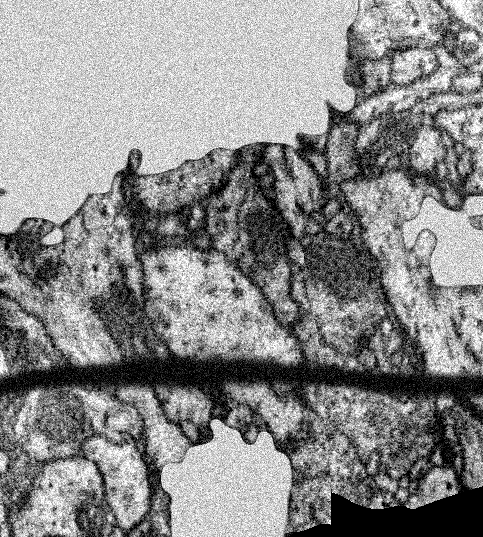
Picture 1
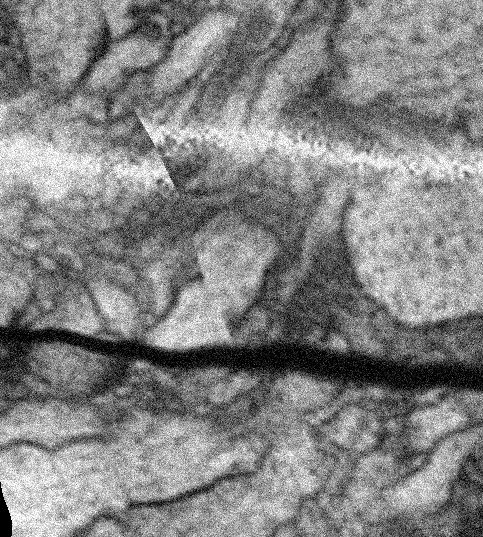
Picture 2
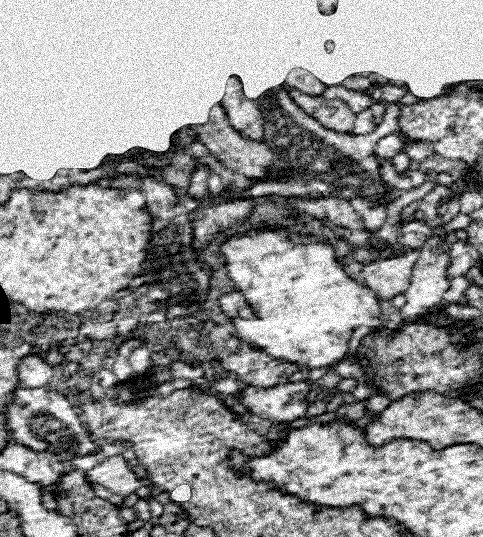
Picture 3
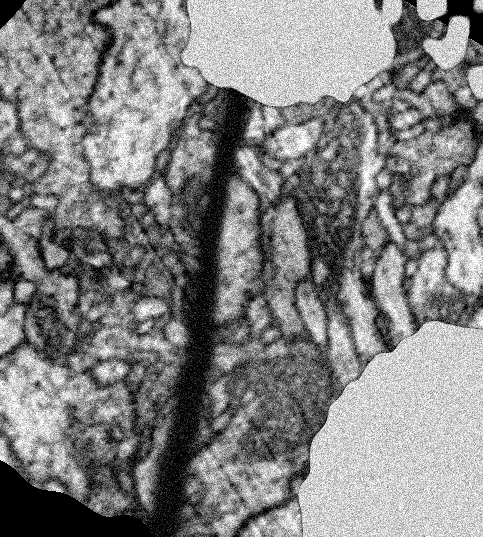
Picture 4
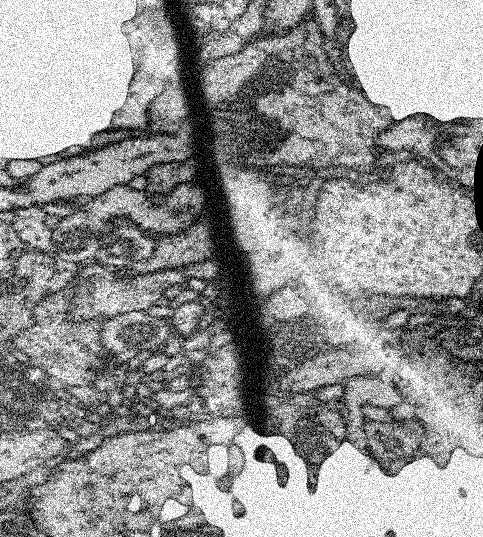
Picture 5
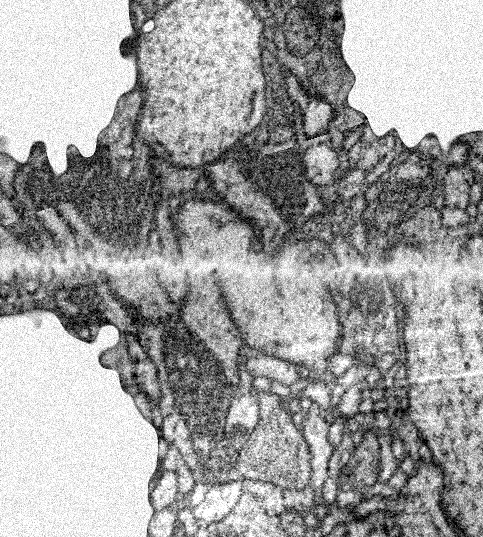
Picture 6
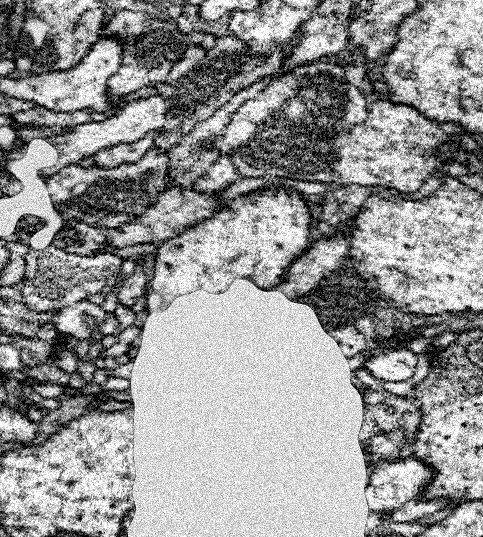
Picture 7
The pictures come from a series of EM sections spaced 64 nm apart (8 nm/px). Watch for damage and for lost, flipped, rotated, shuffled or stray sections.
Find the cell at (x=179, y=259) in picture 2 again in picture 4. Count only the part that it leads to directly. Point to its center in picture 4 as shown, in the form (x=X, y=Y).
(x=267, y=184)

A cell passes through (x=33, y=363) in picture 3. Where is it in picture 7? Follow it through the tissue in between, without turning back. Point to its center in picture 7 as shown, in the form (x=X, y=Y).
(x=399, y=366)

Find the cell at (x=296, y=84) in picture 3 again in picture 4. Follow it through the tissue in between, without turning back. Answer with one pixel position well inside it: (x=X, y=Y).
(x=387, y=282)

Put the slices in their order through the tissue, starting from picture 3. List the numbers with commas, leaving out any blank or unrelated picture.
3, 2, 4, 6, 7, 5, 1

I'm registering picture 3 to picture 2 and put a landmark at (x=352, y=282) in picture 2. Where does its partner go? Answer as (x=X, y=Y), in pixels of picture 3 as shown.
(x=141, y=273)

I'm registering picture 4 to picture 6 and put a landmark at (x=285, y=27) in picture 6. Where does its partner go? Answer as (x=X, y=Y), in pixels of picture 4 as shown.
(x=108, y=458)

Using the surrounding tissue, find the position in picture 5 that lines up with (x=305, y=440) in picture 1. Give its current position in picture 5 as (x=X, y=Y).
(x=94, y=297)

